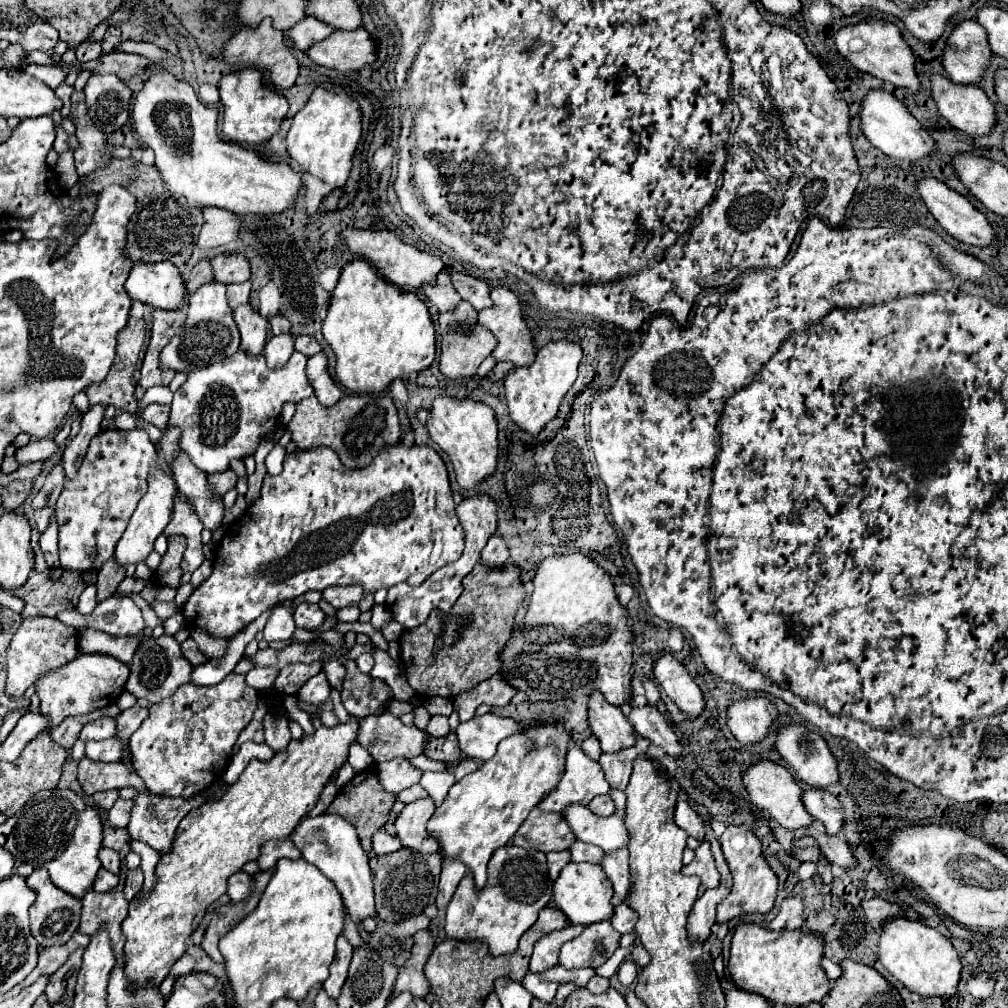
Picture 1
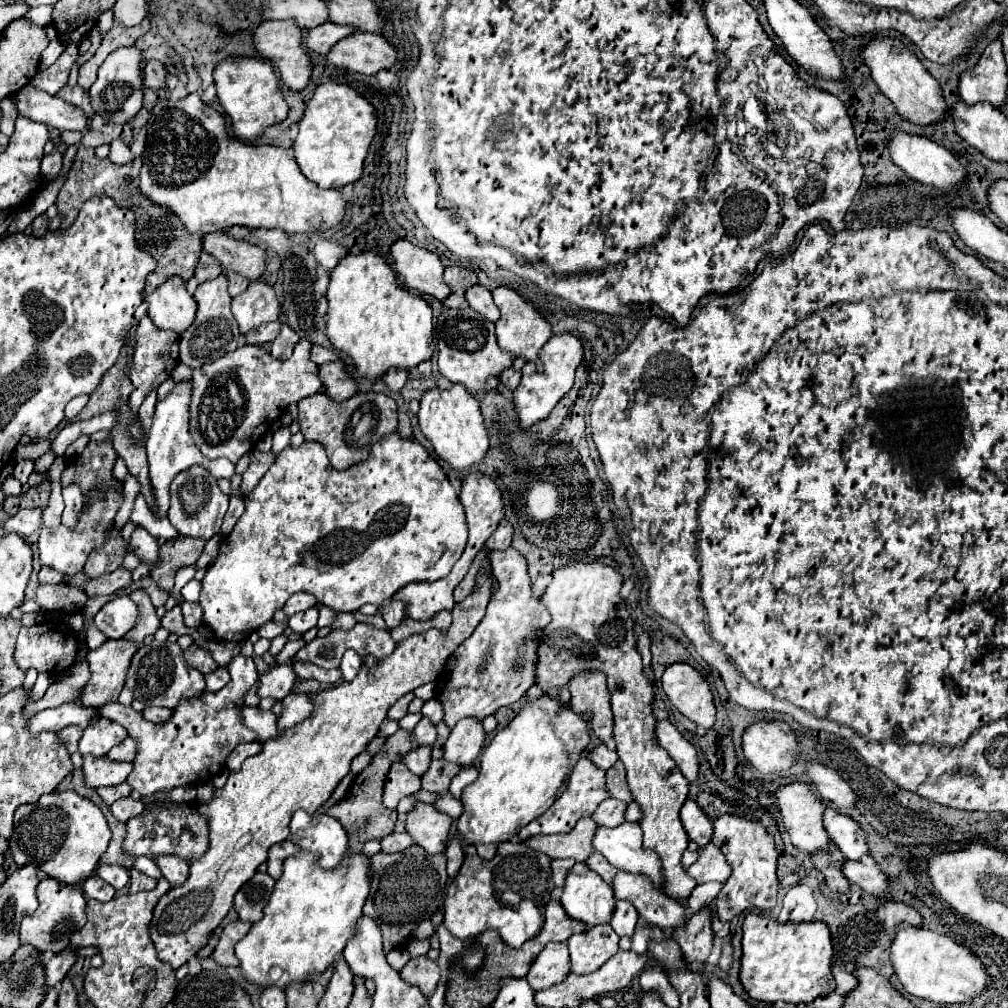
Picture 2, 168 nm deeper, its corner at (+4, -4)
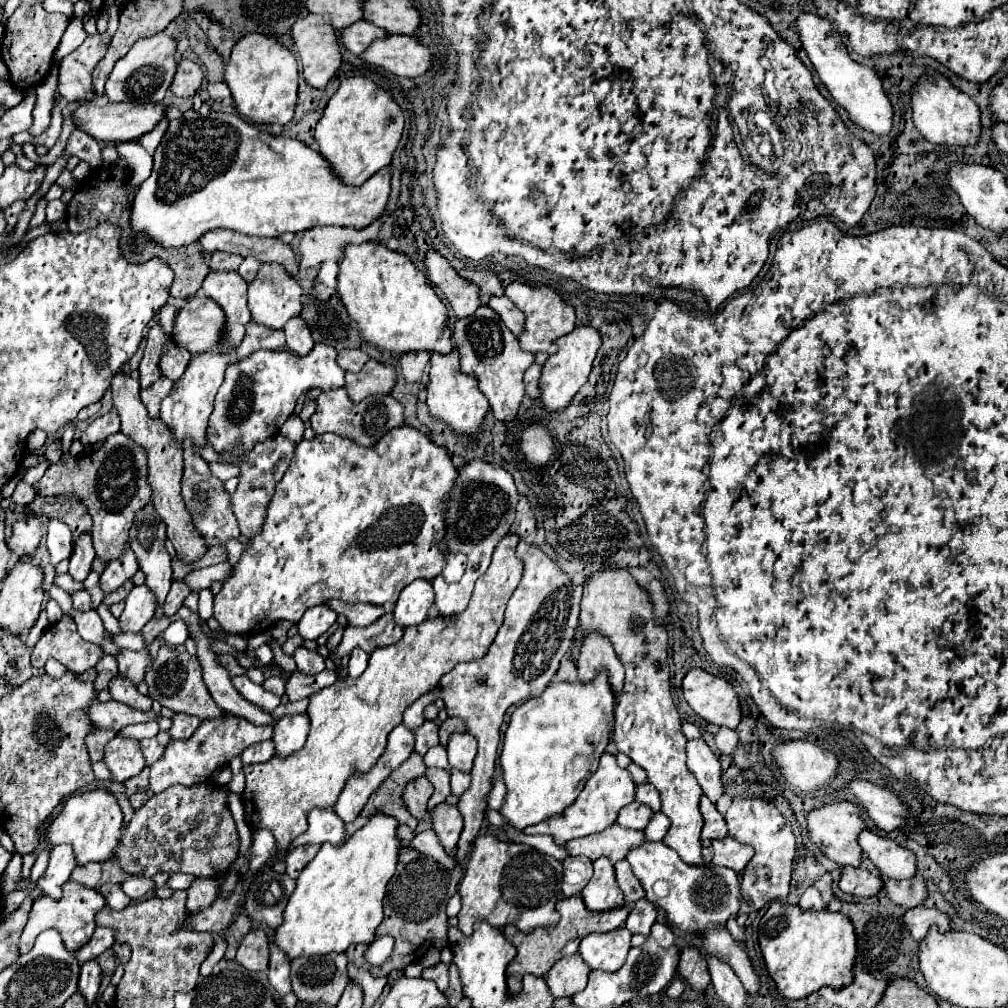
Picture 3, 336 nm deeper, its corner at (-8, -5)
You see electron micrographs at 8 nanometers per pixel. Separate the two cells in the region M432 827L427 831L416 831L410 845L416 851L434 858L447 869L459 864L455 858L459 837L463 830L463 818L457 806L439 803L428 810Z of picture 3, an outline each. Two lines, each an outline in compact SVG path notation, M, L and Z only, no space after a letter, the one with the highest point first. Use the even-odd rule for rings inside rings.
M439 803L428 810L432 830L448 855L455 856L463 830L463 818L457 806Z
M432 828L427 831L416 831L409 842L413 849L424 853L424 855L433 857L437 863L440 863L447 869L452 869L453 866L459 864L455 856L448 855L445 852Z

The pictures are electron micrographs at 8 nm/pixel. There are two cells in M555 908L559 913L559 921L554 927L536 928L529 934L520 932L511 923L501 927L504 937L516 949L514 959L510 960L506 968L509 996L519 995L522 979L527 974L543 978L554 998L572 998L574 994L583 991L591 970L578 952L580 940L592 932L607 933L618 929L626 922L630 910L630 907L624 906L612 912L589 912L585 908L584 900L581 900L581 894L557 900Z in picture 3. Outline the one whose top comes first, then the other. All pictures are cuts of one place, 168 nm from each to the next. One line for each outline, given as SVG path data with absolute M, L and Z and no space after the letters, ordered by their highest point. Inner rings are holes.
M581 894L557 900L555 908L559 913L559 921L554 927L536 928L529 934L520 932L511 923L501 927L504 937L516 949L514 959L510 960L506 968L506 983L509 996L519 995L520 990L522 990L522 979L527 974L543 978L556 961L578 952L580 940L589 935L589 933L607 933L623 926L630 910L630 907L624 906L620 907L620 909L614 909L612 912L589 912L585 908L584 900L581 900Z
M579 952L559 959L543 979L554 998L572 998L583 991L591 973Z

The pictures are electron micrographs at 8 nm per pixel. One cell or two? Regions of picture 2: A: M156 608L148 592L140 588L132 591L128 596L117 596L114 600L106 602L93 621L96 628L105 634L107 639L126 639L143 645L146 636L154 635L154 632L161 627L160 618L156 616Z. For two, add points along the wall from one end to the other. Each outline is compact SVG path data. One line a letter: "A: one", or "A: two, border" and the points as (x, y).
A: two, border (129, 595), (135, 604), (137, 616), (133, 626), (123, 636), (124, 638)

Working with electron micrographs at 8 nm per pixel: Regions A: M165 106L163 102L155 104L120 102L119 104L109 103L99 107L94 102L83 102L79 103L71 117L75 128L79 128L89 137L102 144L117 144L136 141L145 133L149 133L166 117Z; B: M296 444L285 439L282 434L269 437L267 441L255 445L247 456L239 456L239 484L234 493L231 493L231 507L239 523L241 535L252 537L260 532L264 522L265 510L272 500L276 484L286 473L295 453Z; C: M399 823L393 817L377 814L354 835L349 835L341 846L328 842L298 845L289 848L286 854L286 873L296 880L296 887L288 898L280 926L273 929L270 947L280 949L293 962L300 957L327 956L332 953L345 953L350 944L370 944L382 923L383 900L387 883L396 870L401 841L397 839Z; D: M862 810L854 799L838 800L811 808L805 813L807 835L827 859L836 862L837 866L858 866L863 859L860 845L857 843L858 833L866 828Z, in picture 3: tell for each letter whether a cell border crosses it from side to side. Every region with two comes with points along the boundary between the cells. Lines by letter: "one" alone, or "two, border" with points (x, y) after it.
A: one
B: one
C: two, border (321, 843), (318, 850), (294, 879)
D: one

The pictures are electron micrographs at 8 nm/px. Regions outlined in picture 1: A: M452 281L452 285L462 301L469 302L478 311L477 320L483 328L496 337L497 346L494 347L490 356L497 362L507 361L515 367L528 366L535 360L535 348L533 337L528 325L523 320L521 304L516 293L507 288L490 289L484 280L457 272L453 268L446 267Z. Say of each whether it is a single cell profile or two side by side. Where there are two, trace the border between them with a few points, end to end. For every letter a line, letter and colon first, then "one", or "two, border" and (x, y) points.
A: two, border (491, 289), (489, 292), (491, 305), (478, 311)

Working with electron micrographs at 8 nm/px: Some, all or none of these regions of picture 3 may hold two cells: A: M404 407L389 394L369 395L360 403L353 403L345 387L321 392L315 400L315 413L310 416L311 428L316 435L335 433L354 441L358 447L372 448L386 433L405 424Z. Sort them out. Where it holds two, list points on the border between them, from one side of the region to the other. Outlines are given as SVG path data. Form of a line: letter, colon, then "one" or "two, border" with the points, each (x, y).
A: one

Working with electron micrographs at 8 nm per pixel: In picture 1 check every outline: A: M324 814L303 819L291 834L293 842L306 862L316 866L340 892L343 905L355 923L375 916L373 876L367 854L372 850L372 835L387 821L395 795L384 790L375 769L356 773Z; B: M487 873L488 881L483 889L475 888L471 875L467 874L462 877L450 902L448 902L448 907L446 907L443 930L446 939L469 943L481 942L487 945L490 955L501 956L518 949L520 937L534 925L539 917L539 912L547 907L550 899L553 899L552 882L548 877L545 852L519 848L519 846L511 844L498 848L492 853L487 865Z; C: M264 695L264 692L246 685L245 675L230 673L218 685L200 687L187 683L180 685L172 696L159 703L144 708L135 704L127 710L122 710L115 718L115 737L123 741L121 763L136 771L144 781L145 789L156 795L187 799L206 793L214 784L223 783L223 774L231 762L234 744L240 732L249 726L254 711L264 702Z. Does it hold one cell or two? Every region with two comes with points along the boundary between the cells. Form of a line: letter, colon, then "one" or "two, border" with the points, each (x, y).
A: two, border (325, 813), (343, 817), (356, 831), (361, 847), (366, 854)
B: one
C: two, border (149, 707), (148, 715), (131, 734), (128, 741), (133, 768)

